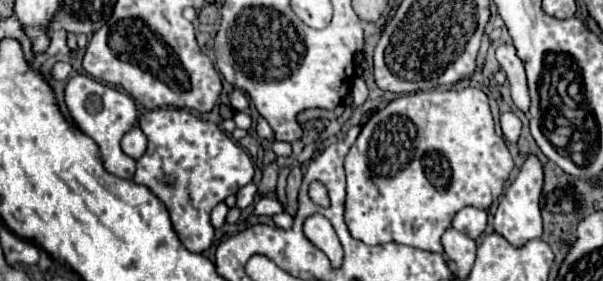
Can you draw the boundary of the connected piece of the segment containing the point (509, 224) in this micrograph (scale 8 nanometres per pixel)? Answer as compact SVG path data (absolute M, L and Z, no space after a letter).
M529 156L523 162L523 168L517 176L517 180L511 184L503 200L499 202L499 208L495 212L495 232L505 236L511 244L521 246L531 238L539 238L543 232L541 224L541 212L539 212L539 196L541 196L541 186L543 186L543 170L541 164L535 156Z

